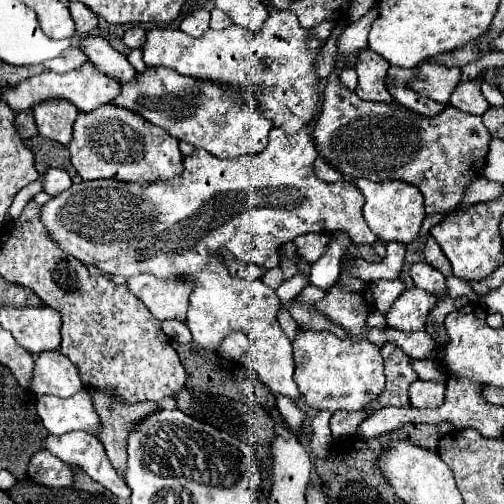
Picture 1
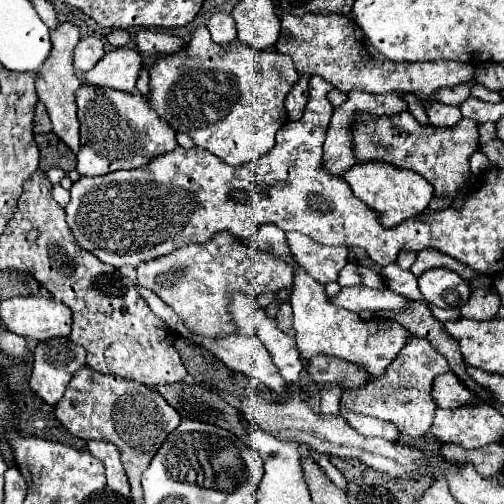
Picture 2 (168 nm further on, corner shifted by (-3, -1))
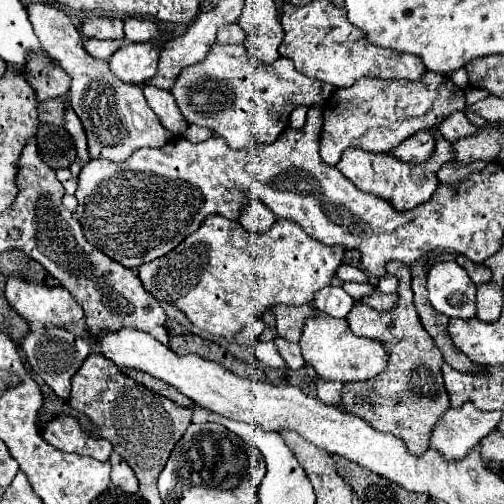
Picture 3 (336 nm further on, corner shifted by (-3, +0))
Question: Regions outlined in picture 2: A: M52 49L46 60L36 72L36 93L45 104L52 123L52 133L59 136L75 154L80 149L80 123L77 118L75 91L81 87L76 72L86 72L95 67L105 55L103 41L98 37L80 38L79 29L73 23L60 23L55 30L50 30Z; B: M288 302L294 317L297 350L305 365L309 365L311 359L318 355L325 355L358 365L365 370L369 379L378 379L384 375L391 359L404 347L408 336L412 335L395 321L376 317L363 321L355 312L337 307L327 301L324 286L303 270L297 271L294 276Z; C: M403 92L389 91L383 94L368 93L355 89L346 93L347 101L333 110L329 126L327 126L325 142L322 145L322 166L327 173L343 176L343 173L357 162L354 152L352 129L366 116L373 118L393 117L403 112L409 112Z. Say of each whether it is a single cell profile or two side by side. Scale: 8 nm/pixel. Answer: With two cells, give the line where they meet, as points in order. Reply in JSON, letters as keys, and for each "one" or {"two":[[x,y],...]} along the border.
{"A":{"two":[[80,38],[73,49],[73,66],[76,71]]},"B":"one","C":"one"}

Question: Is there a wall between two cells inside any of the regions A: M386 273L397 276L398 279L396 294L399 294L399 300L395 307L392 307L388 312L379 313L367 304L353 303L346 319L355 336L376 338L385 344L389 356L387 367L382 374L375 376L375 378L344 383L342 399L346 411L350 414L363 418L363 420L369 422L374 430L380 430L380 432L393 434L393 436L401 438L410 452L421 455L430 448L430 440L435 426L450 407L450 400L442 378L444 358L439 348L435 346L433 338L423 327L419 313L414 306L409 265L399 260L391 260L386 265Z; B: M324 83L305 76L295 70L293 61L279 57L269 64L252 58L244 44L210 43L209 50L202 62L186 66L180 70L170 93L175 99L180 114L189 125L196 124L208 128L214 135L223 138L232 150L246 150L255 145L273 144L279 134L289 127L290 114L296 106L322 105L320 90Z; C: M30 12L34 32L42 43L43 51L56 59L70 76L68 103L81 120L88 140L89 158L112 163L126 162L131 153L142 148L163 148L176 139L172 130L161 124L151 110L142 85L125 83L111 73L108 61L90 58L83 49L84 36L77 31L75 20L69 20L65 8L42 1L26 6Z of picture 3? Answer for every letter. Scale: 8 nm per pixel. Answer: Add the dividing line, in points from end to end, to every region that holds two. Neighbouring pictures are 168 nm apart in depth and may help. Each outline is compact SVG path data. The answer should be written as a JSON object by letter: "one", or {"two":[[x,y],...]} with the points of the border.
{"A":"one","B":"one","C":"one"}

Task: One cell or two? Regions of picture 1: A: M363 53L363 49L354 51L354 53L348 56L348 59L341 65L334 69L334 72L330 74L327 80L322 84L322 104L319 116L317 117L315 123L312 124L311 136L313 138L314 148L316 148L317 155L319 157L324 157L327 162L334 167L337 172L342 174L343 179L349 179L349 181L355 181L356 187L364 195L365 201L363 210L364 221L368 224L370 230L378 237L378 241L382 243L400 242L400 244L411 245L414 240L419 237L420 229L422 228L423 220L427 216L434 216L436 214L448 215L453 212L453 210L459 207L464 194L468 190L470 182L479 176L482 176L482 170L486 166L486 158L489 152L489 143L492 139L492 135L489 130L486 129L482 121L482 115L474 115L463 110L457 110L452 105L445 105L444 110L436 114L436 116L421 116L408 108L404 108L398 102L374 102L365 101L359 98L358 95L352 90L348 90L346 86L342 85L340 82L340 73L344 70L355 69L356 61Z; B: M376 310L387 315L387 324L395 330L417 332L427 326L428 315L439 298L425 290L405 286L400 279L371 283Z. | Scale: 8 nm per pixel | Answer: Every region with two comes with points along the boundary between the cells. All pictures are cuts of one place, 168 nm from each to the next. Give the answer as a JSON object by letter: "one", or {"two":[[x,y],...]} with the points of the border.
{"A":{"two":[[355,181],[358,178],[374,181],[397,179],[412,183],[422,194],[427,214]]},"B":{"two":[[408,286],[391,304],[387,314]]}}

